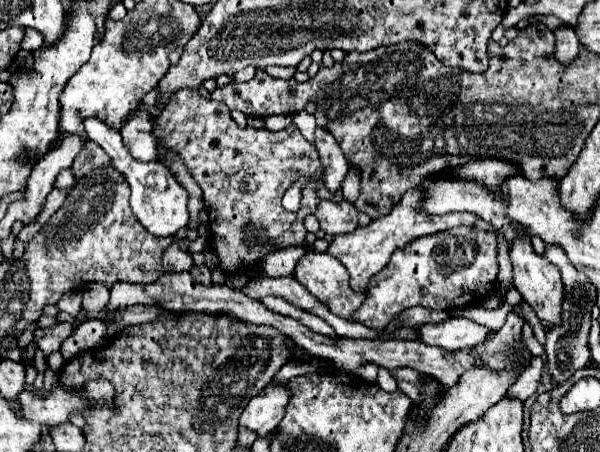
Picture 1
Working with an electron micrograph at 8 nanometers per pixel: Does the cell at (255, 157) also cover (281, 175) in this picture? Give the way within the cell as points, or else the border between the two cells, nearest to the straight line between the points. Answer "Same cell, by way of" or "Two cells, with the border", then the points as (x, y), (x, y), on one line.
Same cell, by way of (254, 165), (262, 165)

